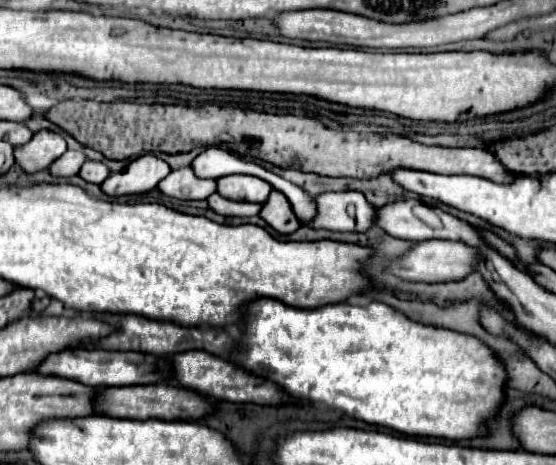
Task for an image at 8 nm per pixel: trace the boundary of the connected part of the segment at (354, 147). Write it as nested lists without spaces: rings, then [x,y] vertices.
[[[65,100],[53,106],[45,116],[69,132],[79,144],[101,152],[109,160],[137,158],[147,152],[181,154],[191,152],[193,148],[227,146],[239,156],[251,156],[271,162],[279,168],[315,172],[321,176],[347,176],[365,180],[393,172],[395,168],[411,168],[435,174],[469,174],[497,184],[511,184],[515,180],[515,174],[511,174],[491,150],[425,146],[391,132],[335,132],[307,116],[277,116],[213,104],[187,108],[161,104],[147,106],[135,102],[105,104],[95,100]]]

